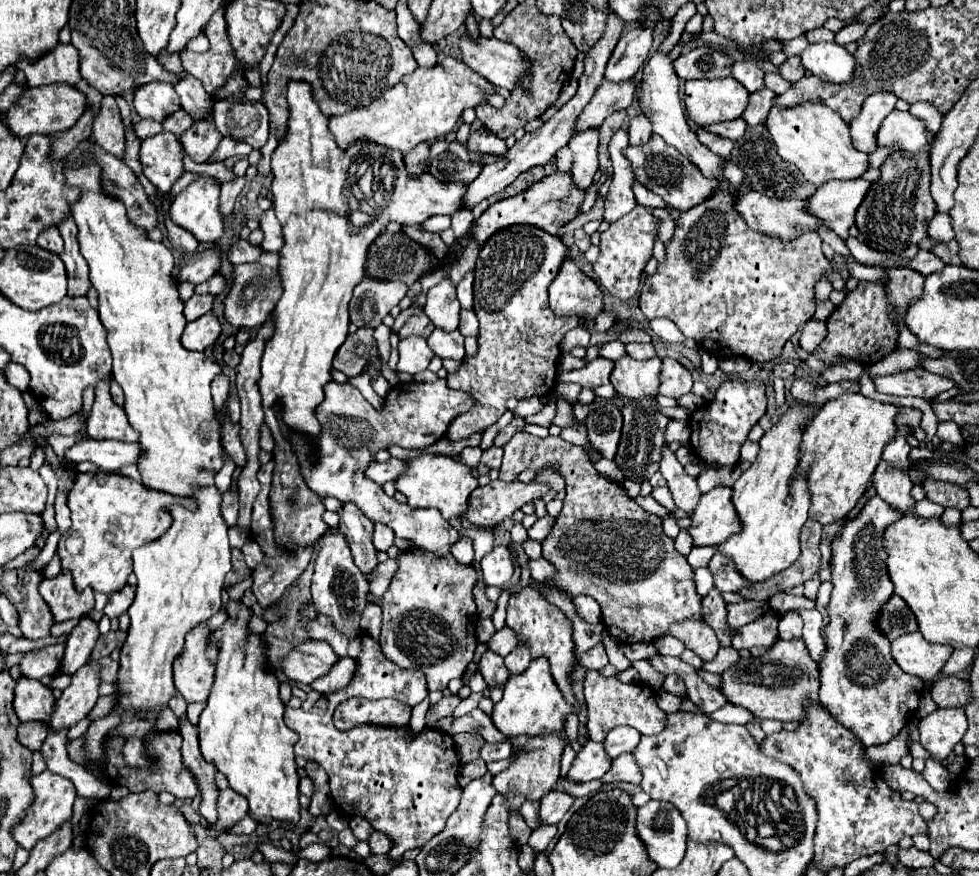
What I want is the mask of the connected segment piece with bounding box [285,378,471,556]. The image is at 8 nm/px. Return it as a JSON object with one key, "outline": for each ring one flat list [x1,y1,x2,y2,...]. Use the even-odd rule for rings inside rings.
{"outline":[[443,378,433,384,399,382,387,394,383,410,375,410,355,386,329,382,325,386,325,400,317,410,317,418,321,422,319,450,315,450,301,434,289,430,285,432,295,444,301,476,311,492,319,494,321,498,333,496,341,504,353,502,369,520,389,526,397,538,407,538,415,548,431,552,435,556,447,556,449,548,459,540,459,532,441,514,437,514,437,510,415,510,387,496,381,486,375,486,375,482,363,478,363,466,375,460,375,452,379,448,389,448,391,444,407,450,427,448,435,444,445,436,451,420,467,410,471,410,471,396,463,394,461,390,447,390],[311,458,315,458,315,464]]}

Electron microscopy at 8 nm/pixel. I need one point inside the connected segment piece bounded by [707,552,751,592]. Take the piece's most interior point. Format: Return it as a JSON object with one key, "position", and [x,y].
{"position":[724,576]}

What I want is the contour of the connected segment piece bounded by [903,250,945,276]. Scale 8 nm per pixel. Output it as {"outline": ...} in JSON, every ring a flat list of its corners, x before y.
{"outline":[[919,250,919,252,915,254,915,258,913,258,909,264,903,264,903,266,909,268,909,270,919,272,921,276,927,276,927,274,931,274,931,272,935,272,935,270,941,270,945,264,943,264,933,252,929,252,929,250]]}

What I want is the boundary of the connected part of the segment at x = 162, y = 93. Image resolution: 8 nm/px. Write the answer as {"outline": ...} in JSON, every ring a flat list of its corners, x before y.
{"outline":[[151,82,139,86,133,94,133,108,139,118,149,118,155,122,163,122,165,116,179,110,179,98,175,98,175,88,163,82]]}

